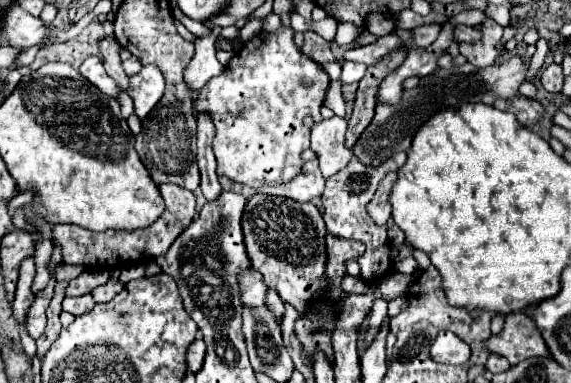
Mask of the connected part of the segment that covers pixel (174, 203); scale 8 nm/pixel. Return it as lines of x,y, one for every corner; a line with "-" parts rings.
159,185
159,193
165,201
165,213
149,227
145,229
133,229
133,231
115,231
107,229
103,233
93,233
89,229
81,229
73,223
59,223
51,229
51,239
61,247
63,261
67,265
79,265
79,267
105,267
105,269
121,269
125,265
133,265
139,261
151,261
157,255
165,253
171,243
189,227
189,223
195,217
195,195
179,185

